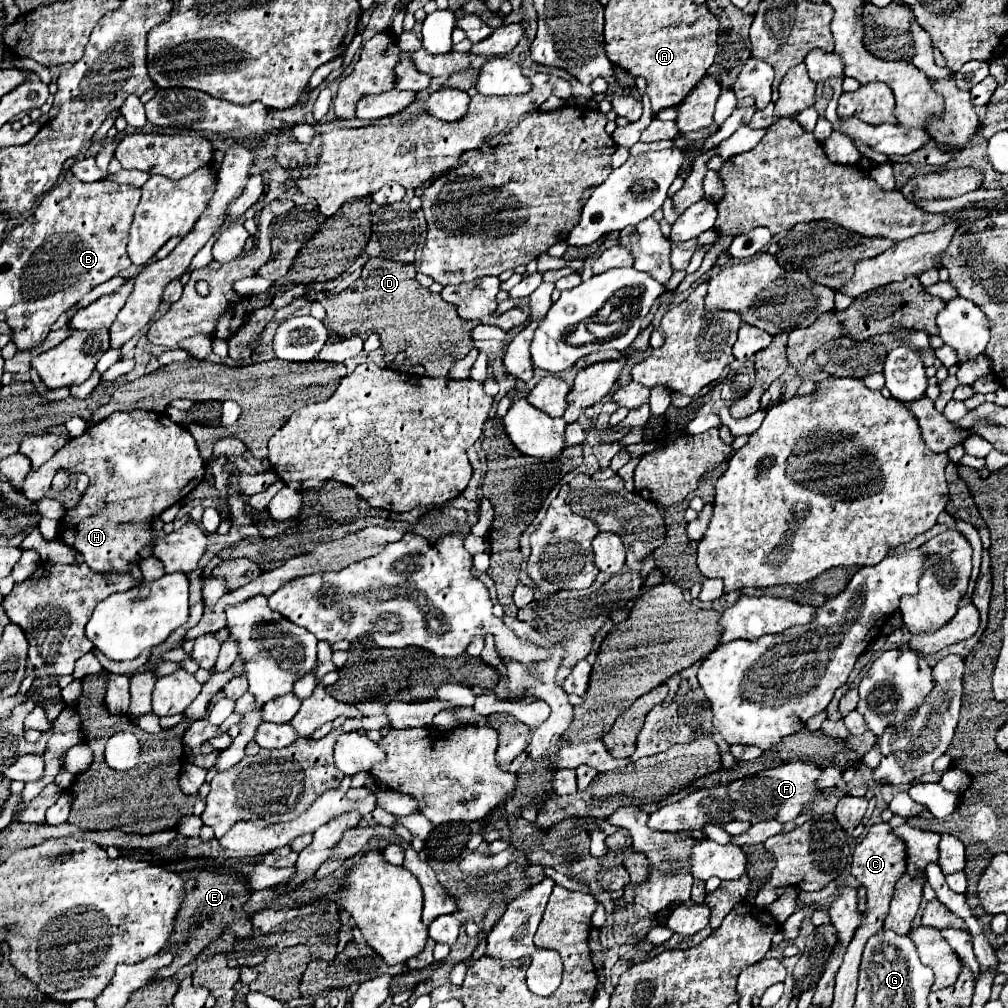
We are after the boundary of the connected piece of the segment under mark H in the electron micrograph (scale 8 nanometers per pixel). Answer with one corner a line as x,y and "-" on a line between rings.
148,410
116,412
104,418
100,424
86,428
82,436
68,440
68,444
60,448
42,468
30,470
30,474
24,480
22,492
26,496
46,496
46,492
50,490
50,482
60,468
84,472
88,474
90,482
76,508
64,512
60,522
66,522
66,528
64,524
60,524
58,540
80,552
88,568
100,574
130,572
134,564
140,564
142,560
140,550
154,542
154,530
152,530
154,518
158,518
166,508
170,508
172,504
182,500
190,490
194,490
204,476
204,460
190,432
172,422
164,412
148,412

